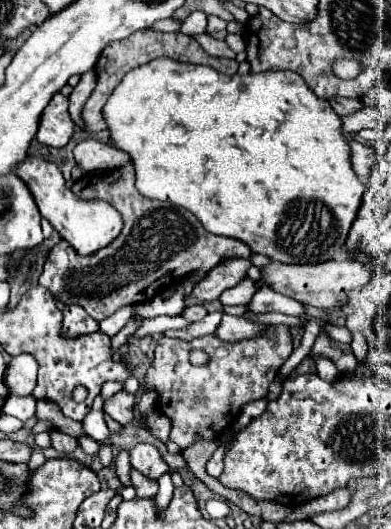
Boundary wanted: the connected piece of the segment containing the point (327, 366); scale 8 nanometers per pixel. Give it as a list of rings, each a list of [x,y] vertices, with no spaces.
[[[314,358],[314,362],[316,362],[316,368],[318,368],[318,376],[322,376],[324,380],[332,382],[332,380],[336,380],[340,376],[336,366],[328,358]]]

